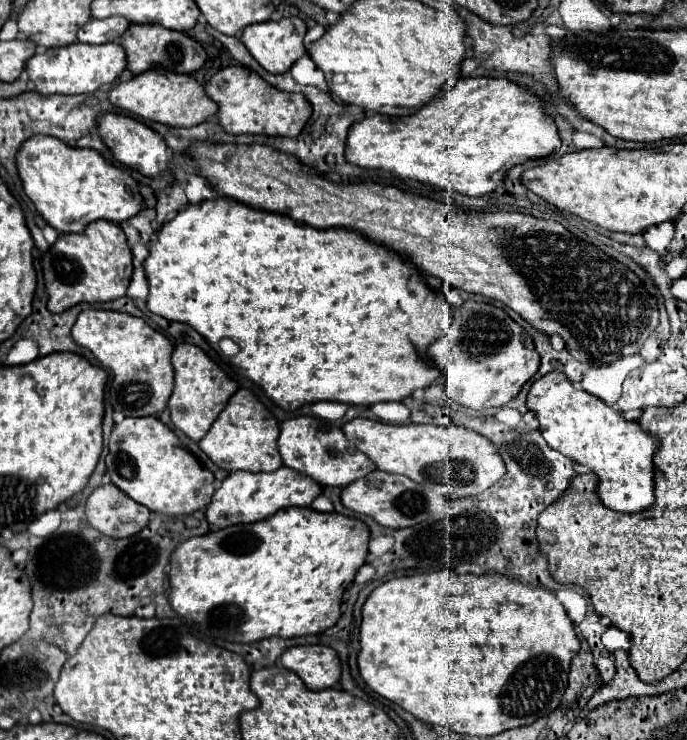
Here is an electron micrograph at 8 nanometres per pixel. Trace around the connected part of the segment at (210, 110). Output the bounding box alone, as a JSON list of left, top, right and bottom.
[109,67,217,127]

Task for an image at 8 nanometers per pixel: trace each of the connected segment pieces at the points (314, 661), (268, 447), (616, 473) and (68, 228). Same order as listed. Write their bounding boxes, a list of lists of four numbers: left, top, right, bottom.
[[281,645,341,689],[199,389,283,471],[527,371,659,513],[17,135,143,233]]

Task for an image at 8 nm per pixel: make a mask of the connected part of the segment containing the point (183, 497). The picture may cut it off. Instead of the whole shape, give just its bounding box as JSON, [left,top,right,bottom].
[105,417,215,515]

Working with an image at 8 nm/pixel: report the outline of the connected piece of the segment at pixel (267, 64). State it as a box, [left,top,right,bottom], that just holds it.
[241,17,307,73]

